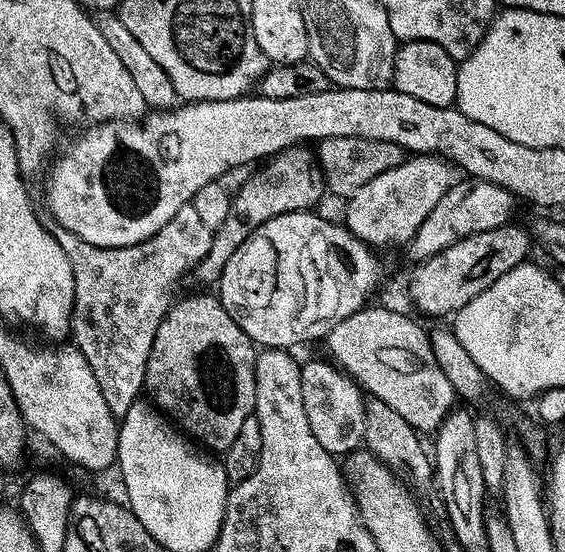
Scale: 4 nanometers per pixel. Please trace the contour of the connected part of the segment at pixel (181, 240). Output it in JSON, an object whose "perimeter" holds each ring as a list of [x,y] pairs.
{"perimeter":[[[183,205],[181,211],[177,211],[177,215],[173,215],[173,219],[169,219],[161,231],[157,231],[157,235],[129,247],[93,247],[93,243],[85,243],[85,239],[73,235],[67,229],[59,229],[55,233],[57,243],[61,251],[65,251],[73,271],[75,306],[71,309],[69,333],[72,338],[75,336],[73,344],[81,351],[81,355],[85,355],[87,366],[93,375],[97,375],[97,387],[101,387],[101,395],[115,418],[122,419],[125,411],[129,411],[129,407],[140,400],[145,389],[145,367],[149,363],[149,351],[153,347],[157,327],[173,304],[171,292],[190,269],[191,272],[198,270],[199,262],[207,257],[212,236],[213,230],[201,223],[197,211],[193,211],[191,205]]]}

